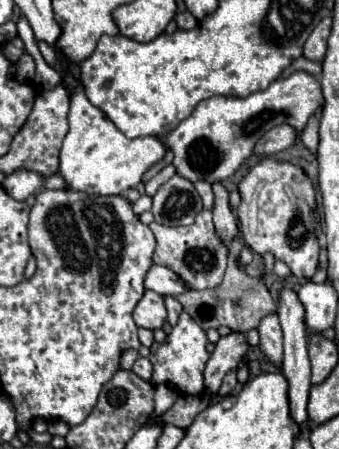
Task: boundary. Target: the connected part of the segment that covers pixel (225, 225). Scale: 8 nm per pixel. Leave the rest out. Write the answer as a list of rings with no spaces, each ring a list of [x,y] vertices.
[[[214,183],[212,187],[214,187],[214,195],[216,195],[216,205],[212,209],[214,225],[216,225],[216,231],[222,237],[222,241],[226,245],[230,245],[230,241],[238,233],[238,225],[236,225],[236,217],[232,215],[232,209],[228,203],[228,191],[222,187],[222,183]]]

